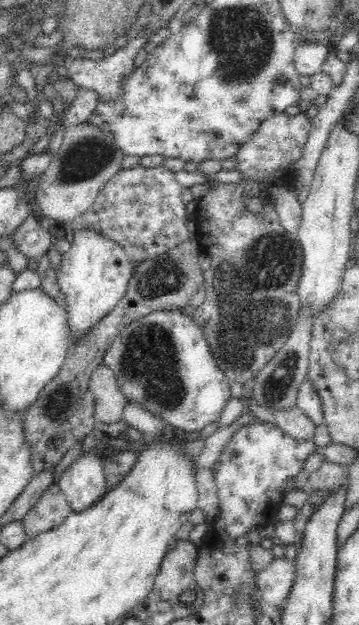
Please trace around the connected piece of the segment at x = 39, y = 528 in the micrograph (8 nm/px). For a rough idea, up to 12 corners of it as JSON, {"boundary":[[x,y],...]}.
{"boundary":[[53,483],[21,522],[26,536],[59,526],[72,508]]}

